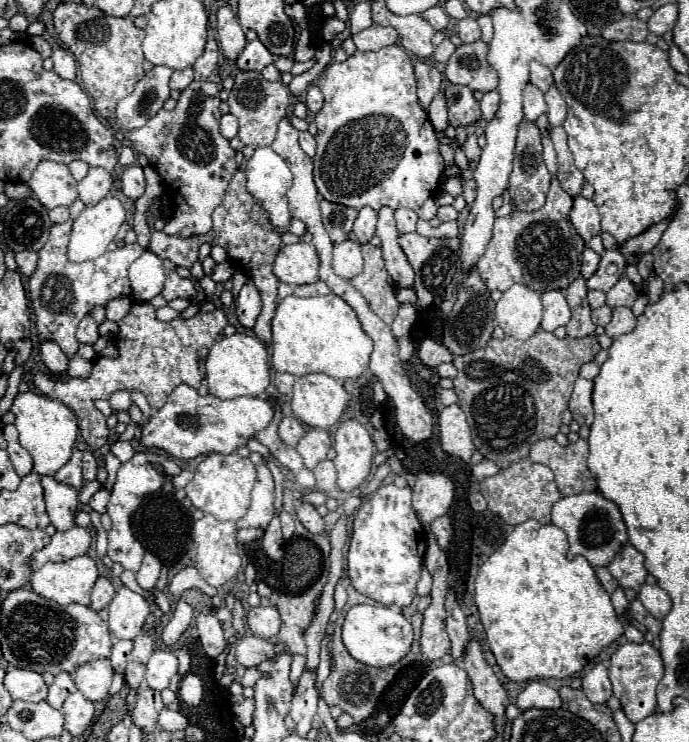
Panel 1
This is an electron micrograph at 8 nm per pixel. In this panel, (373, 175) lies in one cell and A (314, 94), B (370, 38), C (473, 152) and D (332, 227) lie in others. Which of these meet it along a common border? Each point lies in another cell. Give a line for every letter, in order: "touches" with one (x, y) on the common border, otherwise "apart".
A: touches (323, 97)
B: touches (378, 49)
C: apart
D: touches (339, 203)

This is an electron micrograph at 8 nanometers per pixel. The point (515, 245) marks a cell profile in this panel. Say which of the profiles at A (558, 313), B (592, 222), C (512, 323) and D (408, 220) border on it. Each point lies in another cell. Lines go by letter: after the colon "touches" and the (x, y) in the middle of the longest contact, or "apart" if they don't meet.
A: touches (551, 290)
B: touches (573, 224)
C: touches (523, 285)
D: apart

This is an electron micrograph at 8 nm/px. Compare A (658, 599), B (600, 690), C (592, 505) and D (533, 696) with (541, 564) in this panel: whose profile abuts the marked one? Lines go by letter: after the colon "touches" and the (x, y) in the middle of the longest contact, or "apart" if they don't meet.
A: apart
B: touches (584, 669)
C: touches (568, 546)
D: touches (533, 679)

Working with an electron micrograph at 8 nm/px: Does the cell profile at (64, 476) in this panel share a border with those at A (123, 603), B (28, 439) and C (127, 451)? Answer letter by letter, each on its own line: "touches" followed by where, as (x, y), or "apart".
A: apart
B: touches (66, 463)
C: apart

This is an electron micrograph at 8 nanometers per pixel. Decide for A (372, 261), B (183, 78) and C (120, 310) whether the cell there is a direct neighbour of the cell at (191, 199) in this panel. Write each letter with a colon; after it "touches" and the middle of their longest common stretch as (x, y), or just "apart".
A: apart
B: touches (186, 87)
C: apart

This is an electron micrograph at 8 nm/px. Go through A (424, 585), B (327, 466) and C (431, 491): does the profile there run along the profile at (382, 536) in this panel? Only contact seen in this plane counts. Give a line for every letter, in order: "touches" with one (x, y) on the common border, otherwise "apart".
A: touches (418, 579)
B: apart
C: touches (417, 518)

